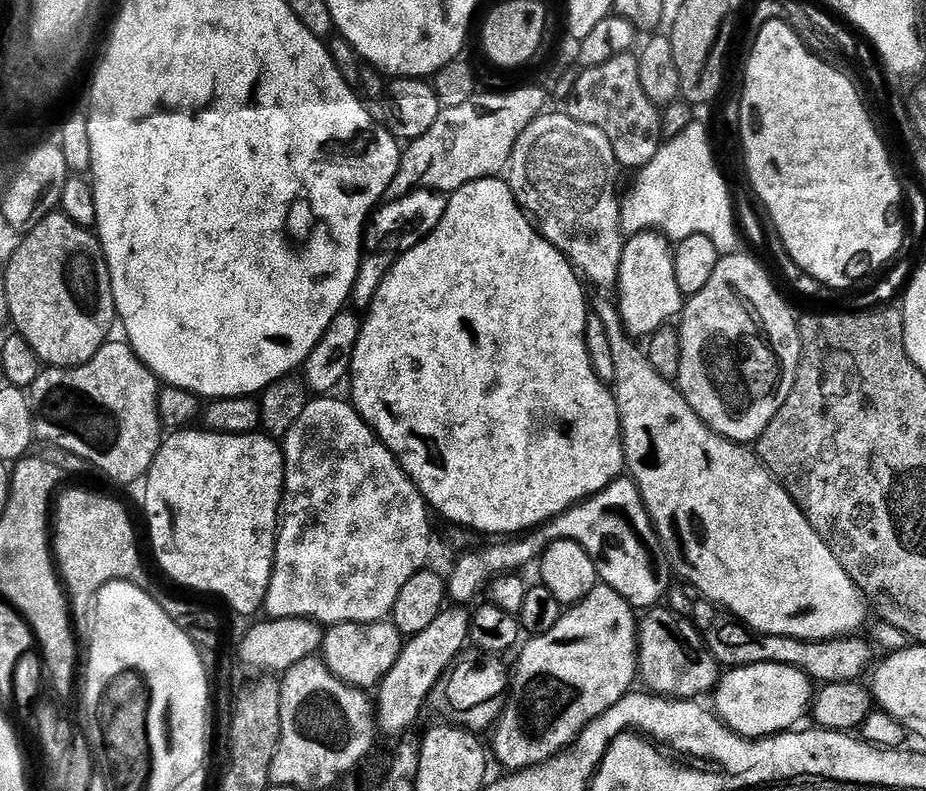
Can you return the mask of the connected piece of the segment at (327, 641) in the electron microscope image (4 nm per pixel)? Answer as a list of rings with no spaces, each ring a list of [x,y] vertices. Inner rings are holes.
[[[391,622],[374,624],[333,624],[324,633],[322,659],[324,665],[351,688],[375,689],[398,662],[406,640]]]

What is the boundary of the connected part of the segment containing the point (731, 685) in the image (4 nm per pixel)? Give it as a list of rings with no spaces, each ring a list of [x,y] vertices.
[[[751,664],[745,668],[728,668],[714,689],[715,696],[714,712],[725,728],[737,736],[763,738],[795,729],[799,725],[796,723],[809,715],[814,684],[802,670],[785,664]]]

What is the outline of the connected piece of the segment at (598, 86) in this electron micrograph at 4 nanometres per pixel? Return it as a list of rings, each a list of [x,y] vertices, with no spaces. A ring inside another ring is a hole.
[[[625,54],[616,55],[604,65],[585,67],[570,97],[571,115],[578,122],[602,130],[602,134],[610,138],[616,161],[624,170],[639,170],[647,166],[654,154],[658,154],[662,143],[661,109],[650,102],[650,98],[646,98],[646,90],[642,90],[642,78],[638,78],[639,65],[640,61],[635,55]]]

